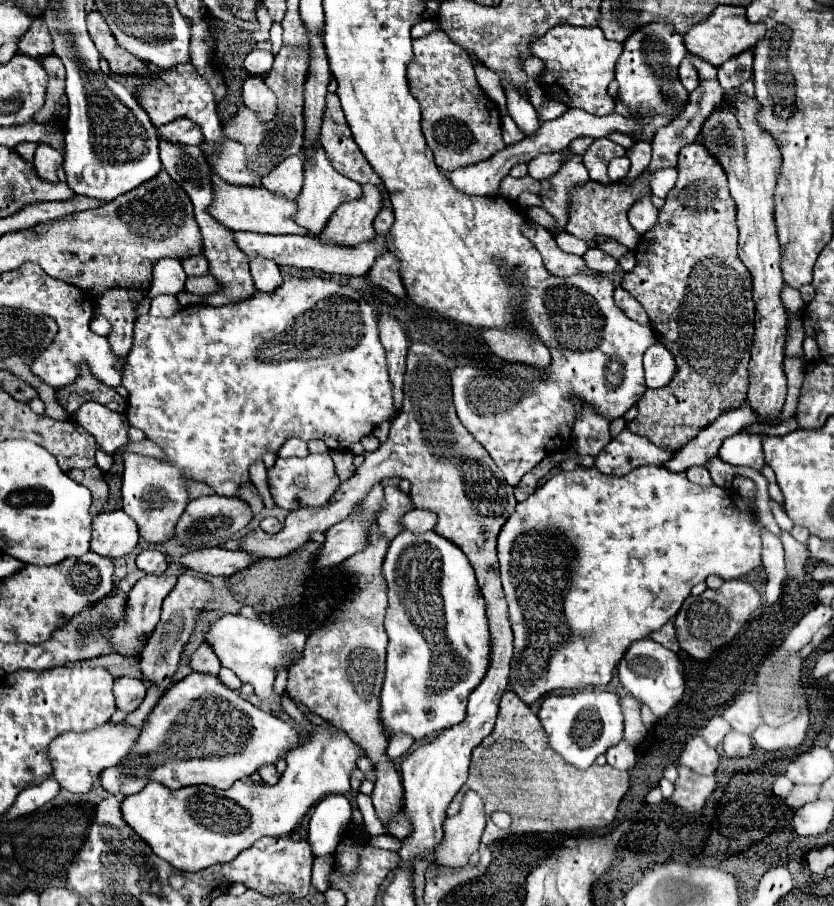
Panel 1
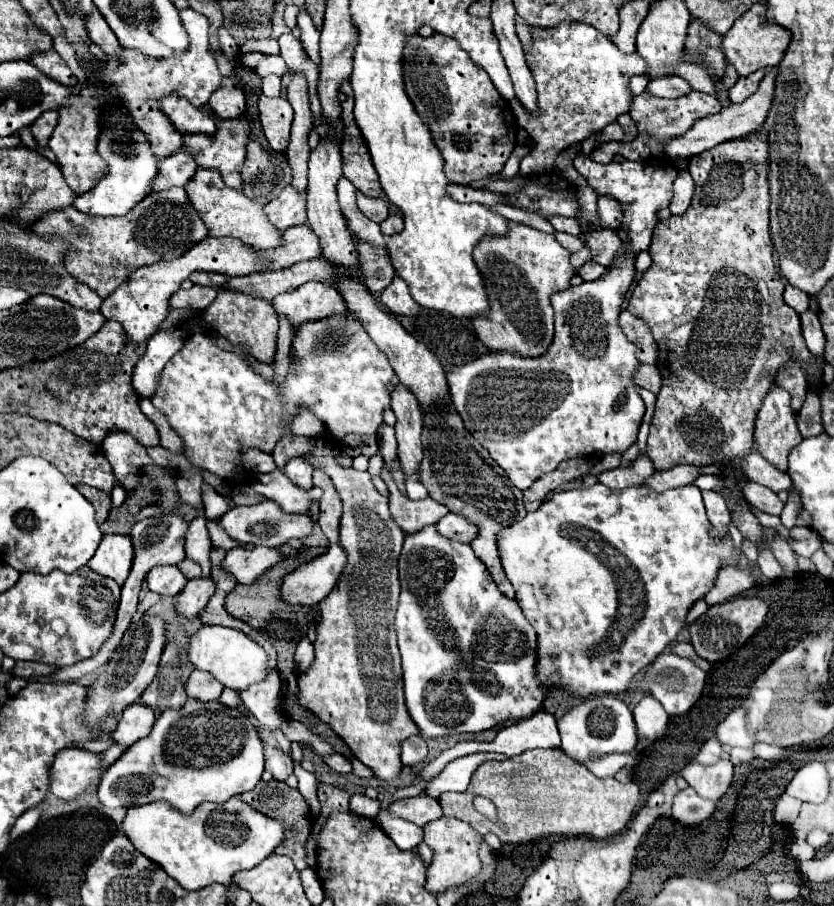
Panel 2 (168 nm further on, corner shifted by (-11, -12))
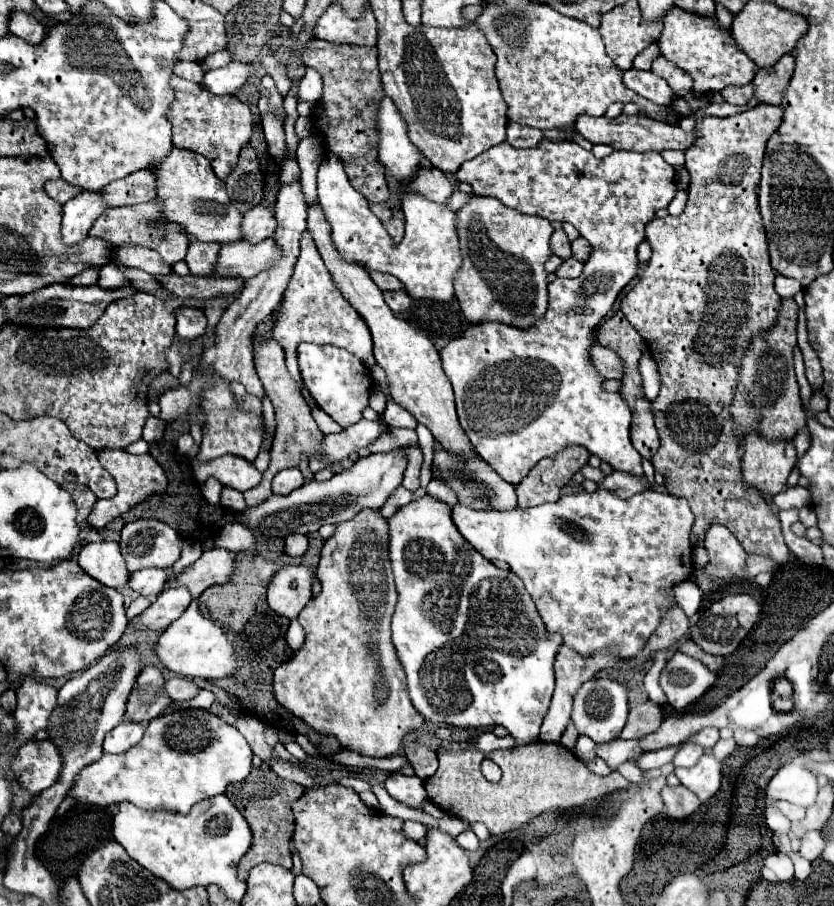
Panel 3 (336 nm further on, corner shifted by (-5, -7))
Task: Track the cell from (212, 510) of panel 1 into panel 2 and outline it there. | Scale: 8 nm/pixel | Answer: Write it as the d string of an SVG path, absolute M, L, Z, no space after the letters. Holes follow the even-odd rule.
M264 500L254 506L234 506L226 514L222 514L218 522L232 540L236 540L238 544L254 546L282 546L290 538L308 536L314 524L310 516L292 516L288 512L280 512L280 508L276 508L276 504L272 504L270 500Z

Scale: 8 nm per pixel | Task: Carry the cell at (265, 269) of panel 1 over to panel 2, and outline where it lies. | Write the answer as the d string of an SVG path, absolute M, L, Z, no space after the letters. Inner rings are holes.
M278 316L280 330L278 330L278 350L276 350L276 368L274 368L274 380L280 384L288 372L288 356L290 356L290 346L292 346L292 324L290 318Z

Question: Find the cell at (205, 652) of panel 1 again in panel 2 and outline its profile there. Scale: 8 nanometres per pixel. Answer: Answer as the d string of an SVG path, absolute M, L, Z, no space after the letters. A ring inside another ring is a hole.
M194 670L188 678L188 684L186 684L186 694L188 698L198 698L198 700L218 700L220 694L222 694L224 686L208 672L200 672L200 670Z

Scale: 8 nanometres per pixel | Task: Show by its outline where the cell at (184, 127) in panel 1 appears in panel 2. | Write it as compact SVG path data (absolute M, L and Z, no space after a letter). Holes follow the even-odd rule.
M182 146L178 152L166 156L160 162L160 176L156 176L156 184L152 192L172 186L184 186L188 180L192 180L196 168L198 166L194 162L194 154L188 152L186 146Z

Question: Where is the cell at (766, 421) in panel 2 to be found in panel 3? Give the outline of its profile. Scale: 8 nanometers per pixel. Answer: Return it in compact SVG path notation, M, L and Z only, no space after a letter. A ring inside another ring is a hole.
M758 433L744 439L742 481L762 495L778 495L788 489L786 481L796 465L792 441L766 441Z

